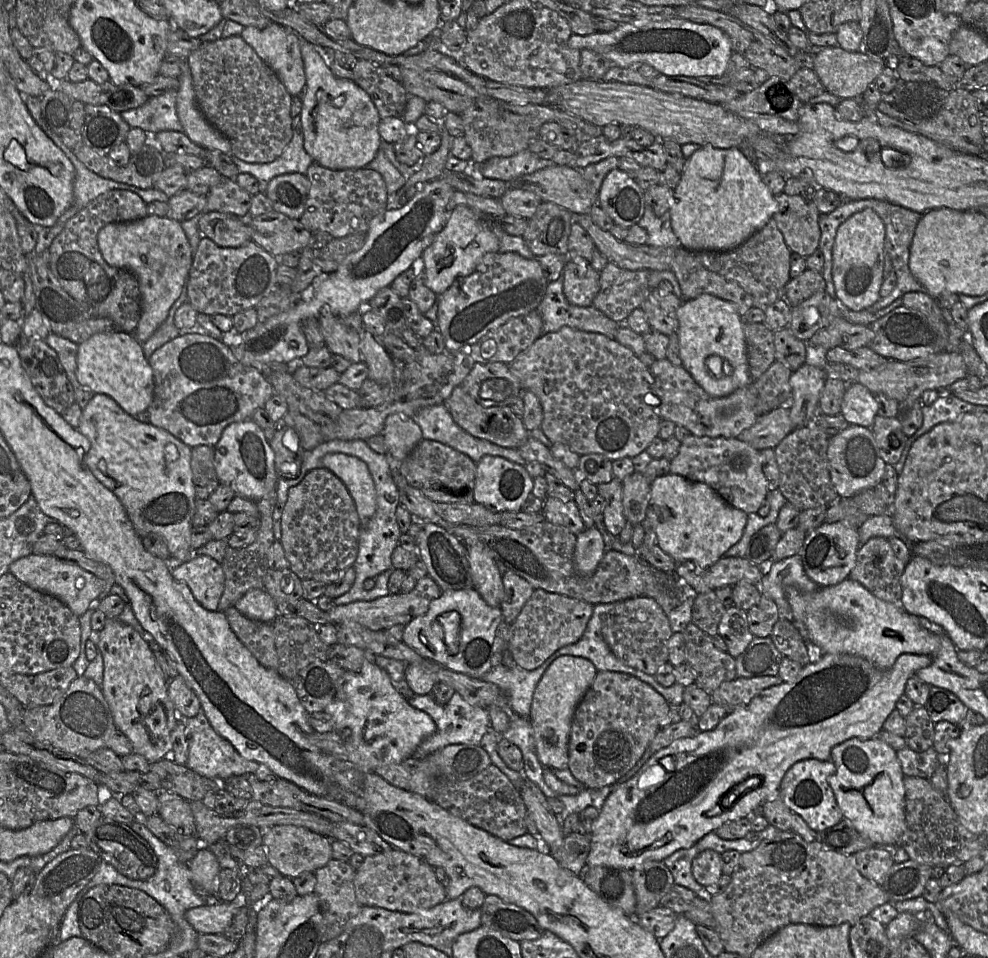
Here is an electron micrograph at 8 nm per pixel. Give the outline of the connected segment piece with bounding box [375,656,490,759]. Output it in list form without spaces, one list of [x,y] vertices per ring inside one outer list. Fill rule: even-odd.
[[[377,656],[375,657],[375,664],[388,673],[394,688],[411,706],[427,713],[436,724],[435,733],[420,743],[413,754],[413,758],[423,759],[450,744],[478,746],[483,735],[490,729],[490,717],[487,708],[469,704],[458,693],[455,693],[447,704],[439,705],[432,694],[419,695],[409,688],[405,679],[406,663],[384,656]]]

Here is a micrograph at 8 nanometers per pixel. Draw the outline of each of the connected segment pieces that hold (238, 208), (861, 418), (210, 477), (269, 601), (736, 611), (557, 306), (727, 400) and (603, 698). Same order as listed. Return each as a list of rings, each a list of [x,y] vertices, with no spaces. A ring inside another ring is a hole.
[[[224,179],[206,196],[206,211],[233,215],[245,220],[250,215],[252,196],[233,179]]]
[[[860,383],[847,384],[840,415],[850,425],[870,428],[878,415],[878,402],[875,394]]]
[[[200,445],[191,452],[192,479],[197,499],[207,500],[221,484],[215,470],[215,449]]]
[[[262,589],[247,591],[233,607],[247,618],[259,622],[272,622],[279,615],[276,600]]]
[[[735,606],[726,608],[718,634],[725,640],[727,652],[734,658],[739,656],[754,639],[749,630],[747,612]]]
[[[563,279],[549,281],[543,300],[536,308],[543,321],[543,333],[556,332],[562,327],[598,333],[615,338],[619,323],[611,320],[595,307],[570,304],[563,292]]]
[[[666,358],[654,360],[648,370],[653,378],[654,395],[659,399],[658,412],[661,419],[683,426],[691,435],[735,438],[761,416],[757,411],[755,380],[727,396],[712,397],[683,366],[675,366]]]
[[[598,671],[573,715],[568,769],[584,788],[613,785],[636,765],[657,732],[671,723],[669,712],[670,704],[646,682],[622,672]]]

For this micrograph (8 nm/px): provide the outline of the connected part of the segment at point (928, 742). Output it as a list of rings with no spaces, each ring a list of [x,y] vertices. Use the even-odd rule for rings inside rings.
[[[915,706],[905,718],[904,739],[909,748],[924,752],[932,747],[935,723],[930,719],[924,706]]]

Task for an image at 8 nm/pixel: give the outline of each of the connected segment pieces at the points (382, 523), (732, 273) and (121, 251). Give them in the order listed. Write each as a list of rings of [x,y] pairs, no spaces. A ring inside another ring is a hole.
[[[333,440],[323,442],[312,450],[305,450],[301,470],[294,478],[298,476],[304,477],[310,470],[322,467],[323,456],[334,453],[355,456],[365,462],[375,486],[376,511],[367,525],[360,530],[358,554],[354,564],[355,581],[348,592],[334,598],[333,602],[335,605],[345,605],[357,601],[373,601],[391,594],[388,589],[388,580],[393,569],[391,558],[394,549],[400,544],[399,537],[402,533],[396,520],[396,508],[400,504],[400,491],[393,481],[390,457],[387,454],[379,454],[372,450],[365,440]],[[370,578],[375,579],[375,586],[371,590],[366,590],[364,582]]]
[[[773,219],[732,251],[696,251],[694,255],[706,269],[737,283],[749,293],[753,297],[755,307],[765,308],[779,299],[784,299],[785,286],[791,279],[792,252]]]
[[[150,214],[130,222],[105,225],[99,231],[97,241],[109,265],[132,272],[139,281],[142,313],[133,335],[143,344],[166,321],[172,305],[180,296],[189,277],[194,250],[181,222]]]

